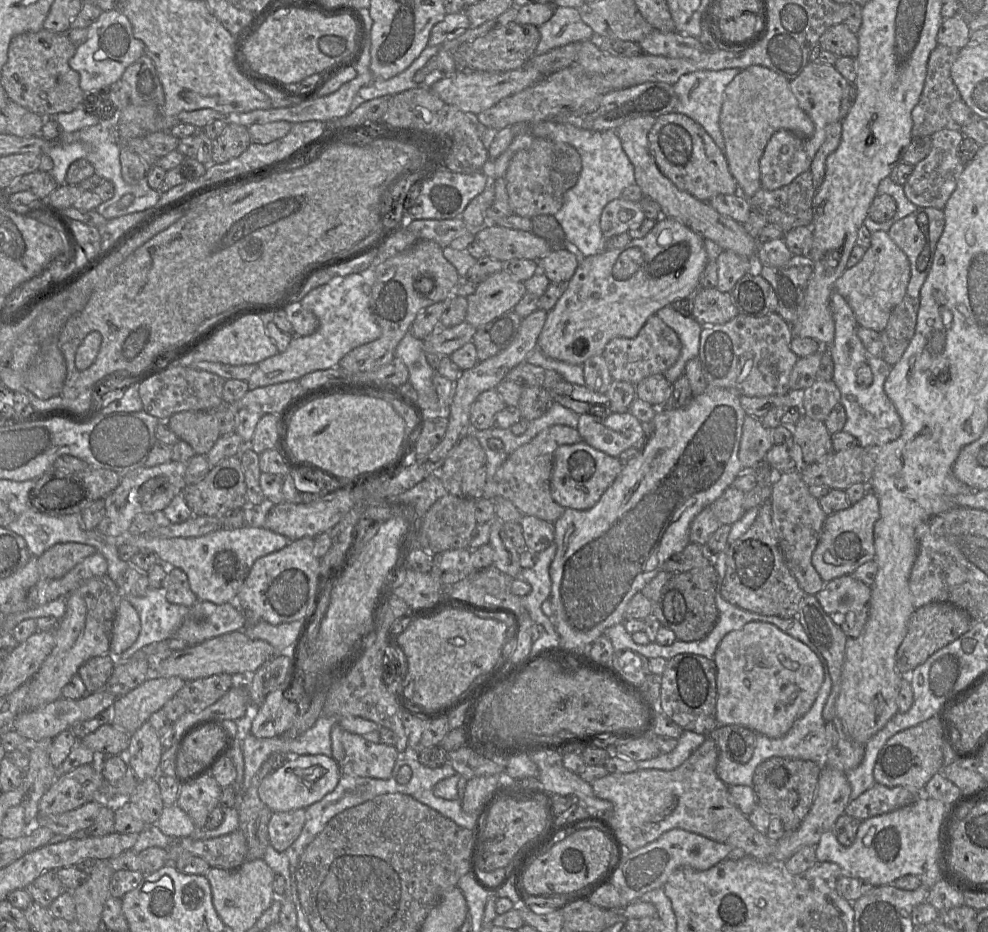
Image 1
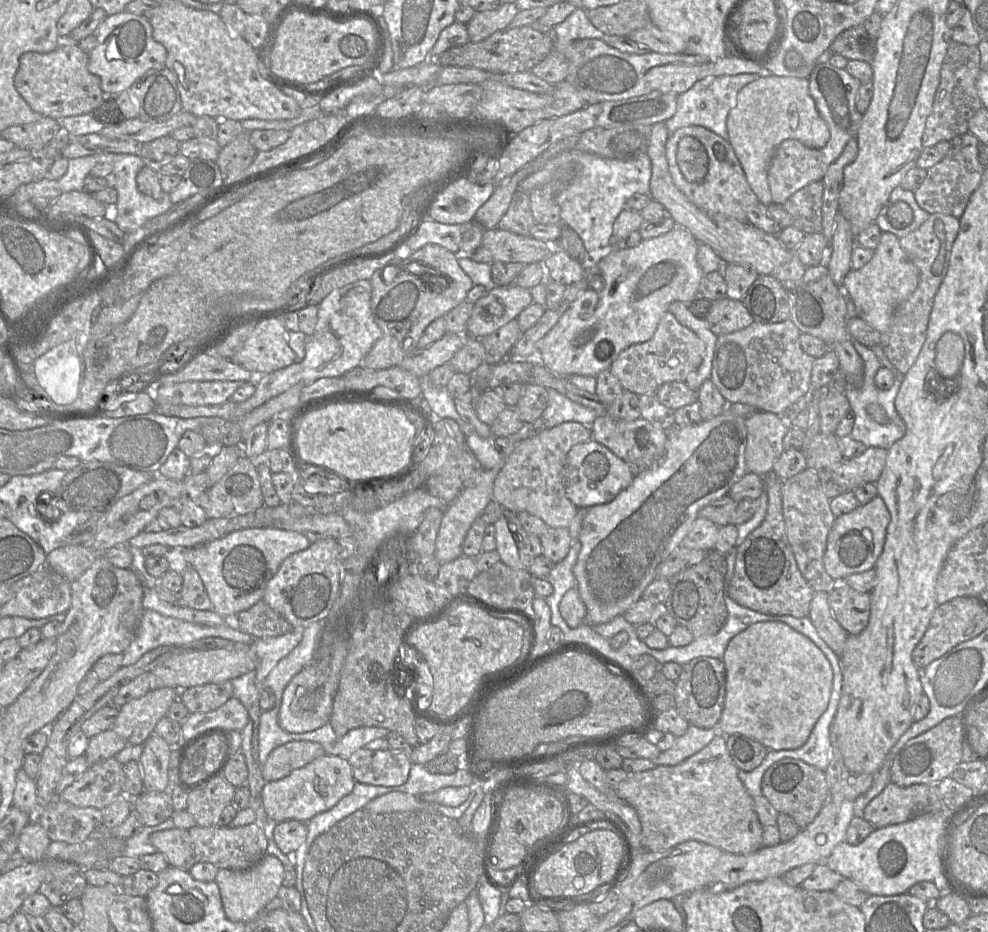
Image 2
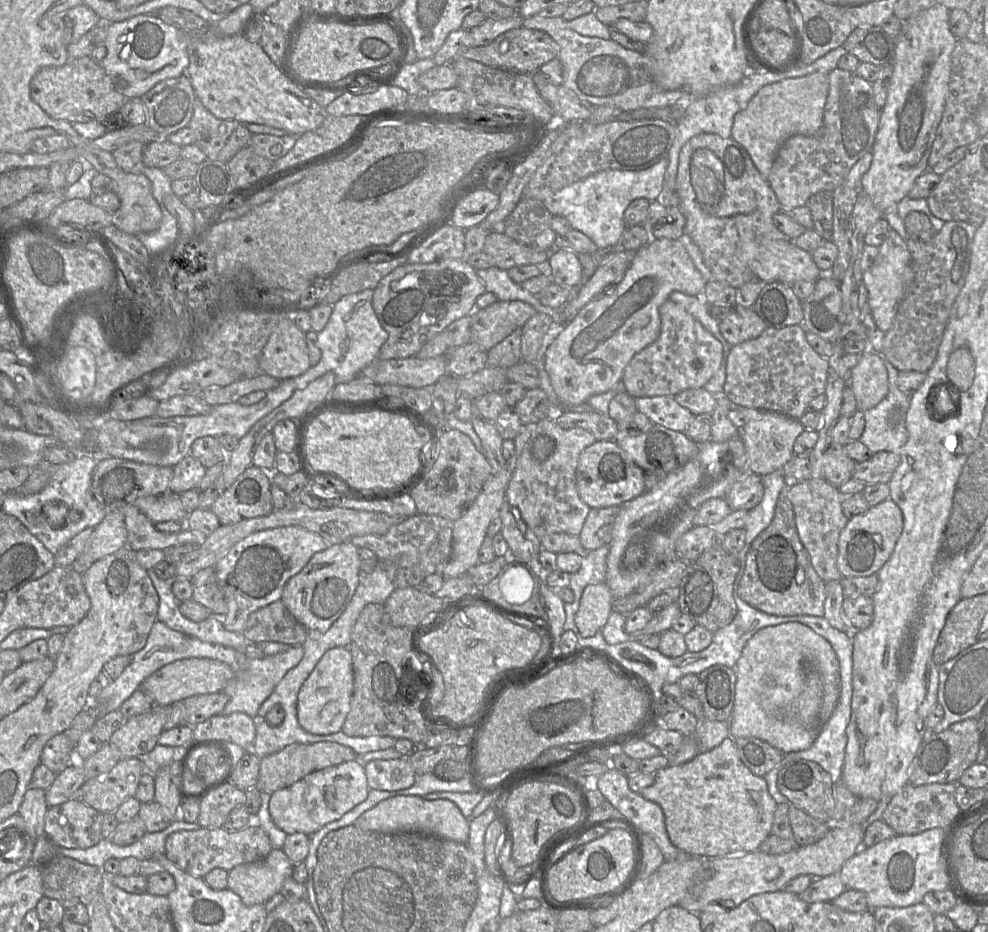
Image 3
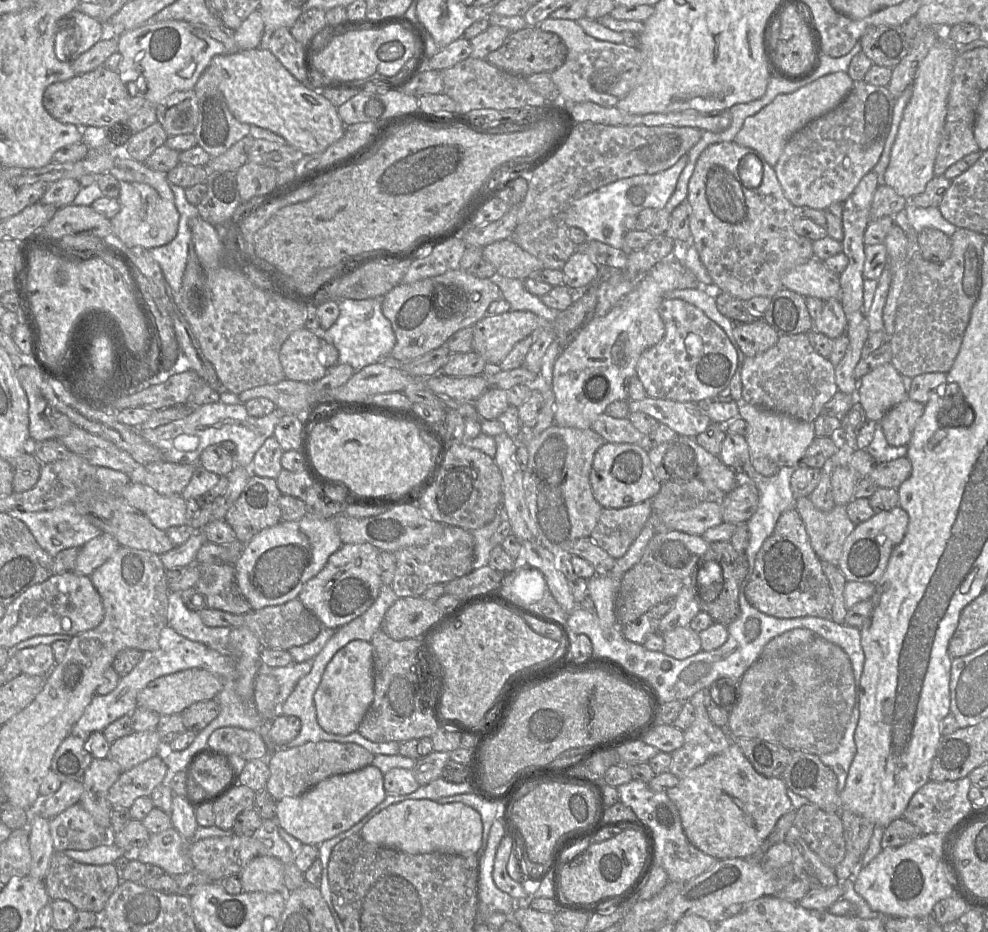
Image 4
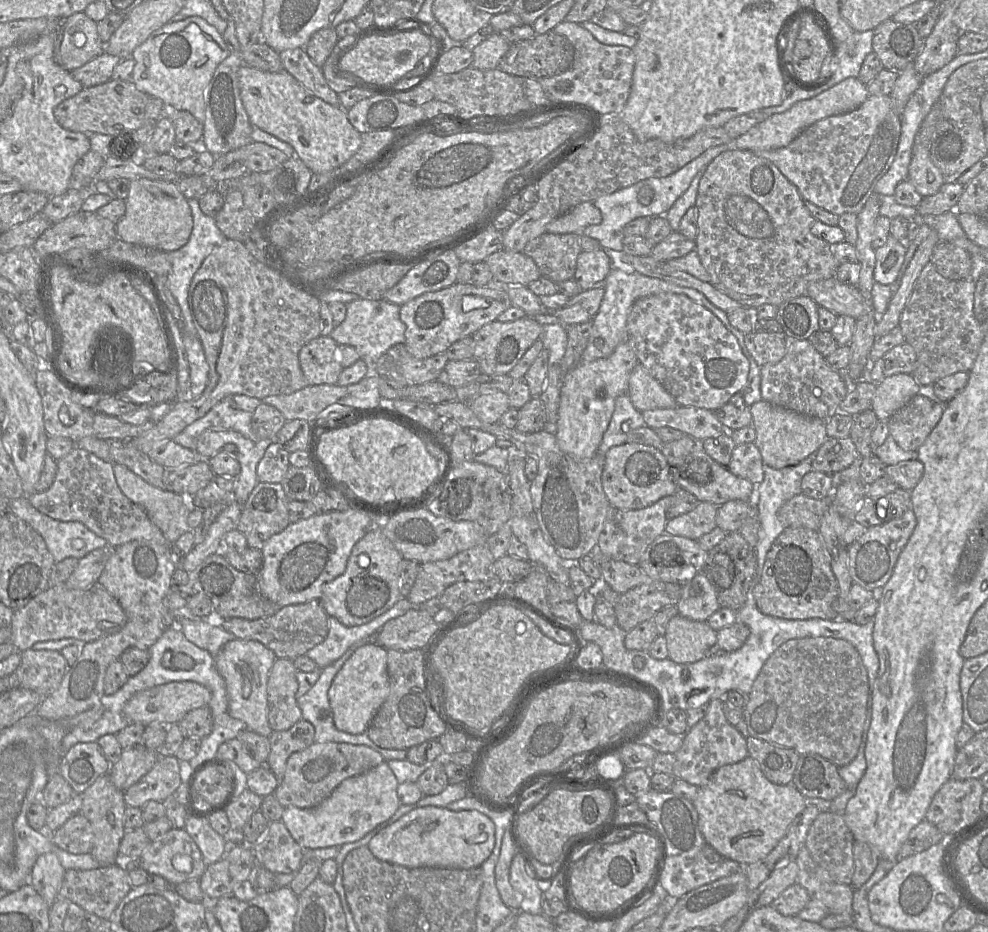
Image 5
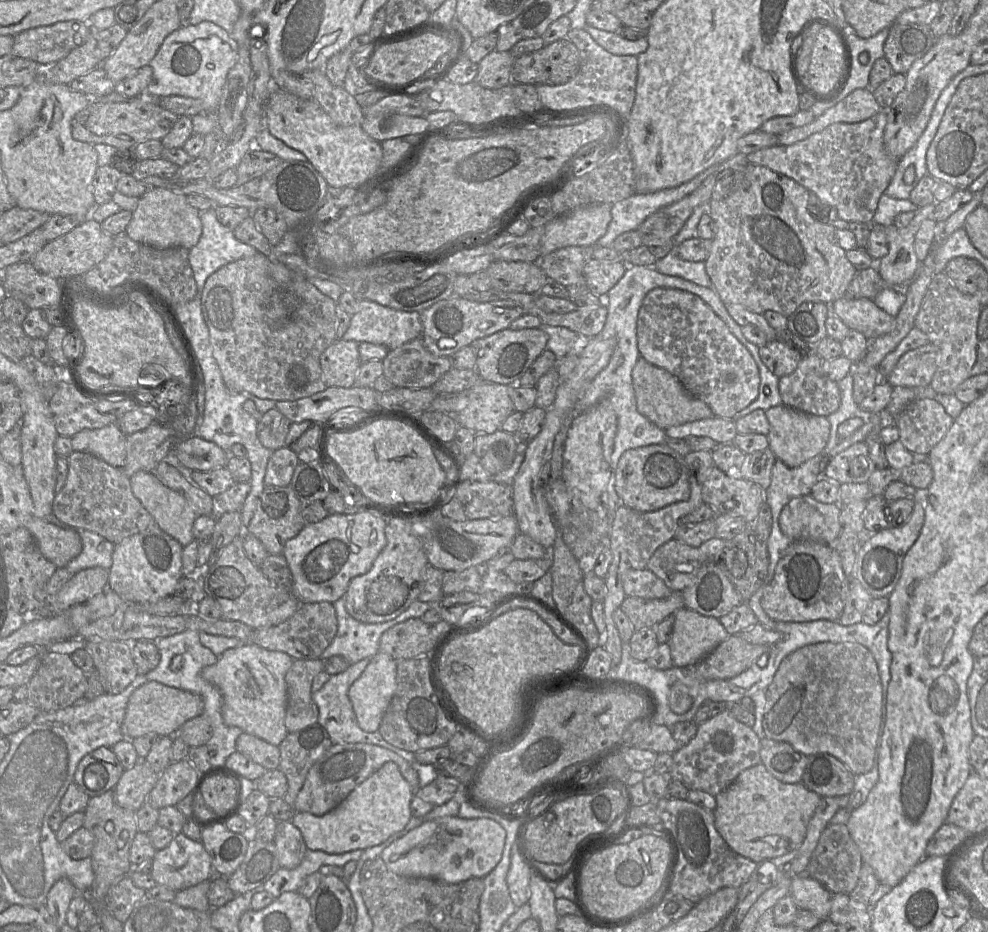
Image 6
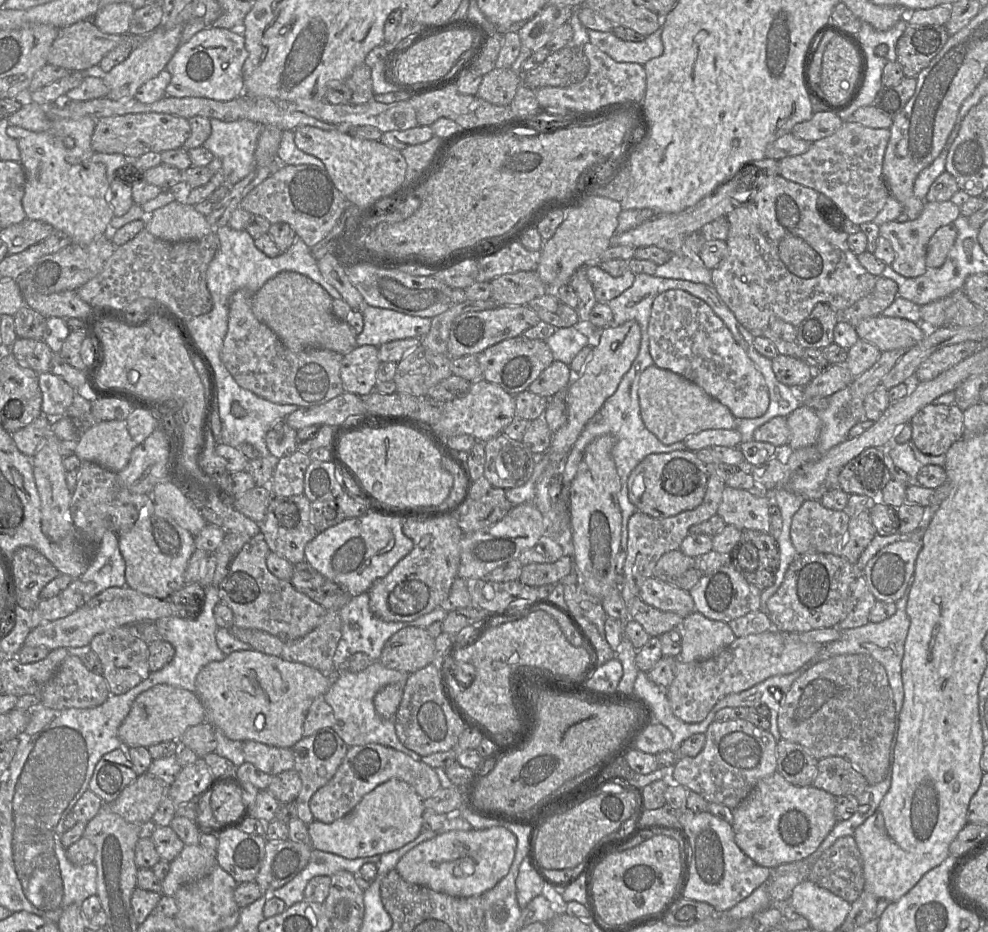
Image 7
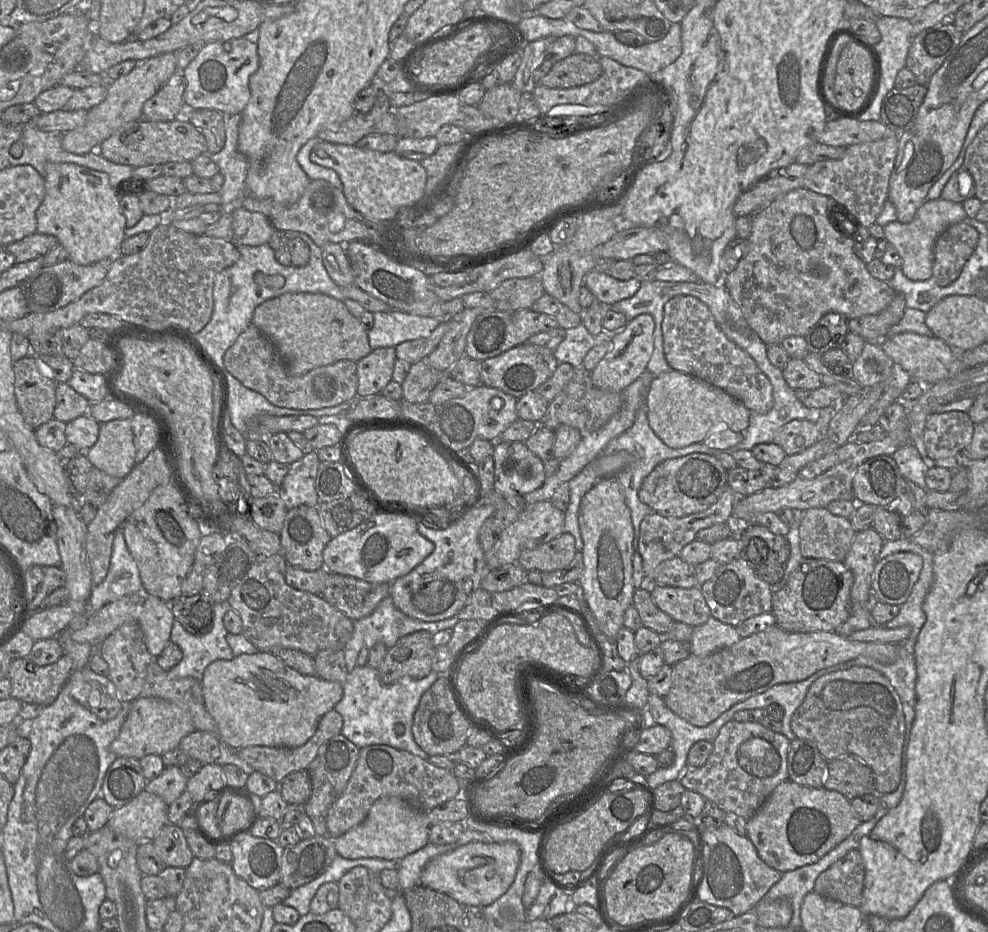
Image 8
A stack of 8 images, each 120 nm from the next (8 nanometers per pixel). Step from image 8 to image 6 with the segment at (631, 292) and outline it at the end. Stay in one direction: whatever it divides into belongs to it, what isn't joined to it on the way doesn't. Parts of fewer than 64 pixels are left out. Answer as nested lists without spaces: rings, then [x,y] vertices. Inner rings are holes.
[[[590,259],[583,268],[589,291],[603,296],[623,277],[628,263]]]

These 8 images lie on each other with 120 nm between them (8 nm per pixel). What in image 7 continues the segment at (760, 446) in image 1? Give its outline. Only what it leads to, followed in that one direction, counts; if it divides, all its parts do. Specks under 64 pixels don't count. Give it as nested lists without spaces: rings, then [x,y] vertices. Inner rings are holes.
[[[801,405],[786,416],[786,420],[790,432],[787,451],[805,448],[817,443],[822,423],[814,410]]]

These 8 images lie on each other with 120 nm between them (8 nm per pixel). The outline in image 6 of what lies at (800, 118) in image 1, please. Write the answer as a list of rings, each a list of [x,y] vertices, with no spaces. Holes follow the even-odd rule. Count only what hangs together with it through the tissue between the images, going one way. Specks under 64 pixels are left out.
[[[859,88],[825,110],[816,119],[802,127],[793,128],[778,135],[779,145],[791,145],[838,122],[860,122],[884,108],[868,88]]]

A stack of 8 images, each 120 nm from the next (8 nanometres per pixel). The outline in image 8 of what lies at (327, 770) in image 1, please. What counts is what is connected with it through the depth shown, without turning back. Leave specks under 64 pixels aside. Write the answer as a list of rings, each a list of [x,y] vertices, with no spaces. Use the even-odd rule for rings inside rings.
[[[383,797],[372,805],[363,823],[334,838],[334,844],[337,855],[345,859],[401,860],[429,843],[430,827],[426,811],[400,798]]]

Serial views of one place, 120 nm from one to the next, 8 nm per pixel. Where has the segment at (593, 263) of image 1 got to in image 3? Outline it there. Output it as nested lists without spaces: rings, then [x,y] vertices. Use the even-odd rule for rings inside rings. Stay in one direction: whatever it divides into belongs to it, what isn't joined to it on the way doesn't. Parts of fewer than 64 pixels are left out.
[[[651,239],[637,250],[623,279],[587,303],[572,320],[556,330],[556,336],[546,350],[545,369],[561,405],[565,408],[579,406],[587,403],[591,396],[613,390],[633,356],[658,339],[661,332],[659,310],[670,294],[679,291],[690,296],[702,296],[705,284],[683,240]]]

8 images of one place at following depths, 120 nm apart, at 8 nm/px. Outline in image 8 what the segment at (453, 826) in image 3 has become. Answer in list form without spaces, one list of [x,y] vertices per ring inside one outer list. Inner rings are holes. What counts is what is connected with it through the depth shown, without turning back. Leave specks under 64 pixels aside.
[[[472,841],[428,862],[420,877],[421,886],[444,893],[462,904],[485,907],[508,890],[519,864],[520,848],[515,842]]]

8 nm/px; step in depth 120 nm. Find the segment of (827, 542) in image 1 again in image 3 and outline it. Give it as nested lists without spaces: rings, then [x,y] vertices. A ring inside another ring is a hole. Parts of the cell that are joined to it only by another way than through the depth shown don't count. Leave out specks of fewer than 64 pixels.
[[[892,499],[869,507],[862,514],[850,518],[840,533],[837,568],[843,578],[877,574],[890,558],[903,530],[903,514]]]

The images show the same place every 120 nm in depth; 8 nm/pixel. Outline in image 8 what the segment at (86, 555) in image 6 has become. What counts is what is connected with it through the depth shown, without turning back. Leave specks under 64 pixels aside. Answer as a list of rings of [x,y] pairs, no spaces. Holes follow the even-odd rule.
[[[122,528],[118,529],[113,539],[107,575],[100,584],[91,589],[88,613],[94,613],[110,602],[141,591],[139,569],[127,548]]]

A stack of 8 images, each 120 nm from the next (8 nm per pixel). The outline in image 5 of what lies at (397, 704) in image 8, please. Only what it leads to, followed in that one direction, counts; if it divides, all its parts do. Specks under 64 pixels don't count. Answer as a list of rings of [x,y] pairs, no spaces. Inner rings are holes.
[[[377,633],[373,634],[372,636],[365,638],[363,640],[358,641],[354,645],[352,645],[338,660],[336,660],[333,664],[326,666],[324,668],[321,668],[320,677],[317,680],[317,682],[314,684],[314,686],[303,696],[297,699],[297,704],[301,710],[302,713],[302,719],[308,721],[311,723],[315,729],[315,736],[314,741],[315,743],[348,743],[352,745],[364,745],[367,746],[374,751],[381,754],[381,756],[384,758],[384,761],[387,762],[389,760],[405,760],[407,756],[407,751],[405,750],[399,750],[399,749],[386,749],[381,748],[374,744],[371,739],[365,734],[359,734],[359,735],[353,735],[348,734],[346,732],[339,731],[333,722],[333,715],[332,710],[329,704],[328,699],[328,690],[331,686],[331,683],[336,676],[336,674],[339,672],[343,664],[346,662],[346,660],[353,654],[353,652],[360,646],[366,645],[366,644],[376,644],[377,643]]]

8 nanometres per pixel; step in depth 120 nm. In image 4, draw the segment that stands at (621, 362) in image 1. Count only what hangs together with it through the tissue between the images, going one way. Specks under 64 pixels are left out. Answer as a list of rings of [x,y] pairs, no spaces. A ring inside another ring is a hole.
[[[664,299],[659,308],[665,334],[656,345],[639,357],[636,376],[650,398],[697,403],[706,398],[718,397],[730,384],[739,368],[738,355],[726,332],[696,306],[680,299]]]

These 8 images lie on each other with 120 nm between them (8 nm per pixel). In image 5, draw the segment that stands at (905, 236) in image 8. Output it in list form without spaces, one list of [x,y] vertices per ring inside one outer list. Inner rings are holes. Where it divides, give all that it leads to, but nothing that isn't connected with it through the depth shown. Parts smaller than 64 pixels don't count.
[[[890,234],[885,245],[874,250],[876,260],[873,277],[875,282],[884,285],[895,283],[899,278],[906,251],[906,239],[900,241]]]

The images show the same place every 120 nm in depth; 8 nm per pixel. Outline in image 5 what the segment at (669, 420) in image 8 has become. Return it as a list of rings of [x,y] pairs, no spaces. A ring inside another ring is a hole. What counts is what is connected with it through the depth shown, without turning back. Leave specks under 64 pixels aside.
[[[639,362],[631,372],[628,395],[640,412],[678,406],[674,397]]]

